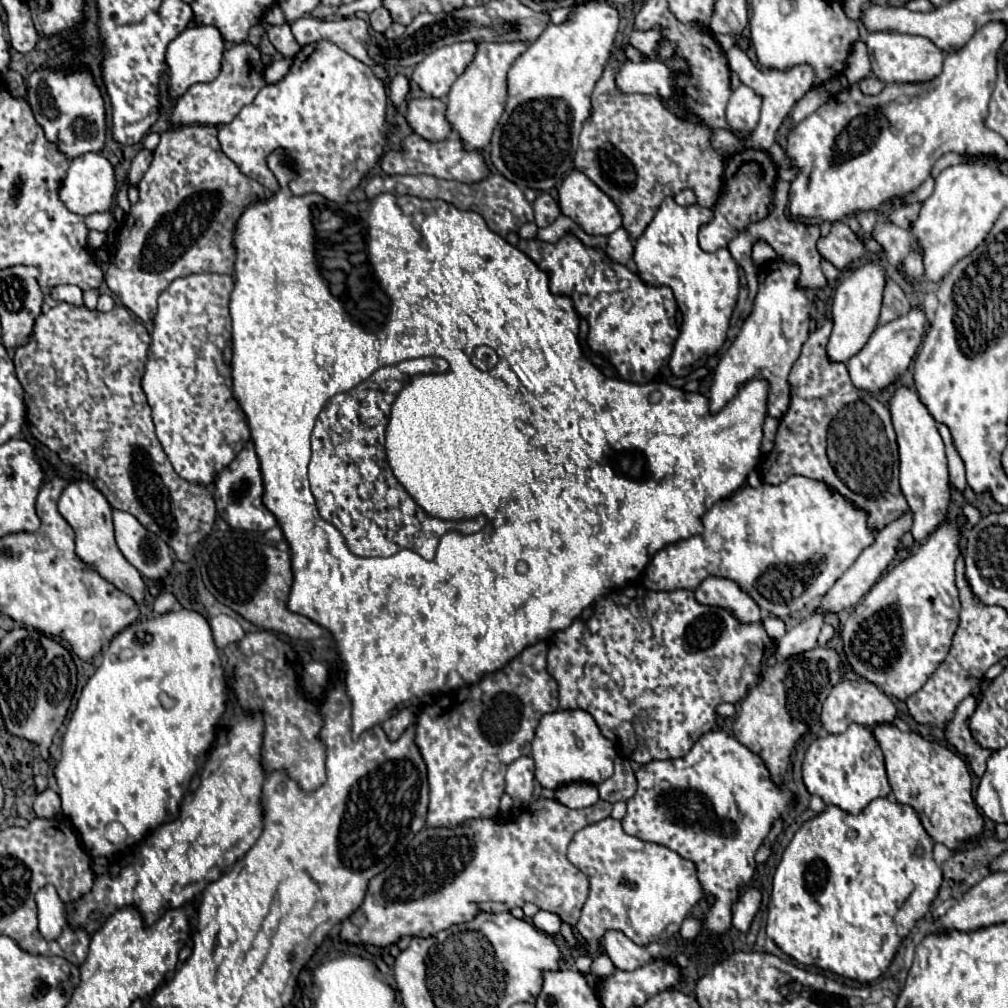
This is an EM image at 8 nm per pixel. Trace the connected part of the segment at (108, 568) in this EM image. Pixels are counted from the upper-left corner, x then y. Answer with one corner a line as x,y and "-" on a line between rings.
85,477
71,479
65,485
65,489
59,497
59,513
65,517
65,521
75,531
75,545
77,545
75,551
77,551
77,555
87,565
95,567
103,579
107,579
117,589
121,589
123,593
131,595
137,603
141,603
145,599
145,585
143,585
143,579
141,579
139,571
123,557
123,553
119,553
119,547
115,543
115,535
113,535
111,505
105,499
105,495

